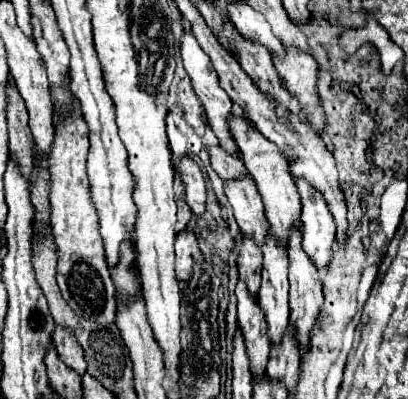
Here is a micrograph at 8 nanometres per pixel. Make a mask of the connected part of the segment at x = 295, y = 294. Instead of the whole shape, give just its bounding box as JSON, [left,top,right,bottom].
[290,230,322,354]

